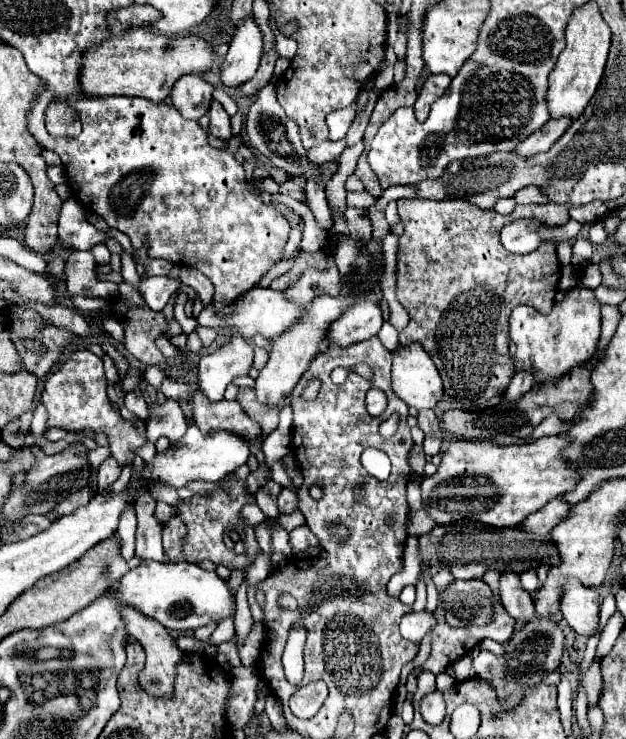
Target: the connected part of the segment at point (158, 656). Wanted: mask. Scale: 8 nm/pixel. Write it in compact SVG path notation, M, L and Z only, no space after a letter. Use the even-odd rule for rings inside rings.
M122 606L122 614L124 614L124 622L126 622L126 630L128 630L130 638L140 642L140 646L146 652L146 666L140 672L140 686L144 686L144 690L148 690L148 694L152 694L152 696L170 698L172 682L176 680L176 666L182 662L184 654L178 650L176 640L170 636L170 632L164 626L160 626L158 622L154 622L152 618L146 618L144 614L140 614L128 606Z

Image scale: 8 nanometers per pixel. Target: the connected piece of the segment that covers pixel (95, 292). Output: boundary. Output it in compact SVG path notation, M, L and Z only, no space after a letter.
M70 252L66 262L66 296L90 294L92 298L110 298L118 292L118 284L102 284L94 274L94 258L90 252Z

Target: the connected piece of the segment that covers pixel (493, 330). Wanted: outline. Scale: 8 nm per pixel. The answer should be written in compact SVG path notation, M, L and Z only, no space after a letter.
M412 198L412 200L400 200L398 202L398 214L400 214L400 220L404 224L404 234L400 236L400 248L398 248L398 274L396 274L396 296L398 296L398 302L406 308L406 312L410 314L410 322L408 326L400 332L400 344L412 344L412 342L420 342L424 346L424 350L430 354L430 358L434 360L440 376L442 376L442 382L444 382L444 392L448 396L452 396L454 400L458 400L462 404L462 408L466 406L480 406L484 402L488 402L490 398L494 396L502 396L504 390L508 388L512 376L514 376L514 364L512 364L512 356L508 352L508 318L510 318L510 312L514 306L518 304L532 304L532 308L540 310L540 314L548 314L548 310L552 310L552 304L554 304L554 294L558 290L558 278L560 278L560 264L558 264L558 258L556 258L556 248L550 244L550 242L542 242L542 246L538 250L534 250L532 254L526 254L526 256L518 256L518 254L512 254L508 250L504 250L502 242L500 242L500 230L504 224L508 222L514 222L514 220L520 220L520 218L538 218L542 222L548 222L548 226L562 226L564 222L570 220L568 216L568 208L566 204L528 204L528 206L516 206L516 210L508 216L502 216L494 210L480 210L478 206L470 204L470 202L464 202L464 200L418 200L418 198Z

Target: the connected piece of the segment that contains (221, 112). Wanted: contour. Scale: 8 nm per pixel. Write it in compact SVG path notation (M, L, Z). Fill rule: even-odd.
M212 102L210 106L210 134L222 140L232 138L232 128L230 128L230 116L226 114L226 110L220 106L220 102Z

